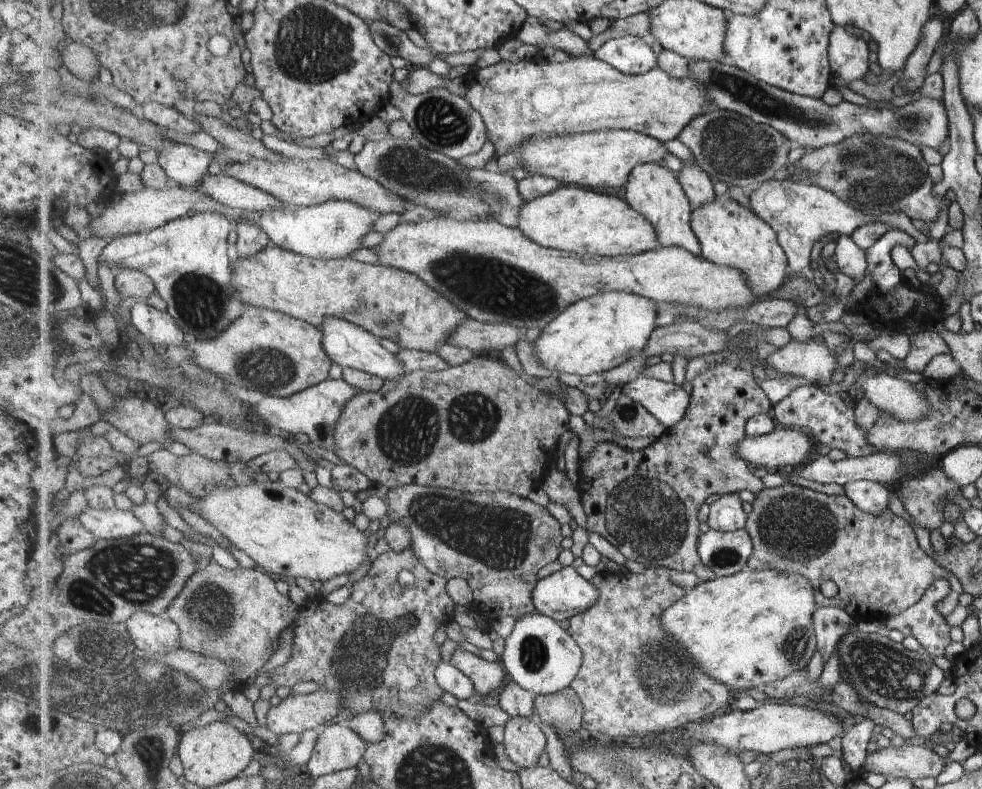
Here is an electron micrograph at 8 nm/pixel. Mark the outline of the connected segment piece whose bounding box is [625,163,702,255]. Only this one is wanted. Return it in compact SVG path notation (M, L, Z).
M661 163L638 164L631 171L625 192L627 202L656 226L661 246L682 246L693 254L702 254L702 243L692 227L692 214L695 208L677 174Z

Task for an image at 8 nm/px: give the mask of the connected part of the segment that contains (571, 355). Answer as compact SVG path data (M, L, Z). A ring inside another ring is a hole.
M607 291L576 302L567 310L564 310L557 318L544 324L532 336L535 338L534 343L540 361L545 368L553 372L553 375L568 372L579 374L579 376L587 376L587 374L610 371L633 357L641 356L657 327L658 309L656 301L637 293Z

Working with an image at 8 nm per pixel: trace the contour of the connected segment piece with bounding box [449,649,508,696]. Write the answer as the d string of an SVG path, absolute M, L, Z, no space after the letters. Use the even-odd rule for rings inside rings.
M456 649L449 662L473 681L479 695L487 696L493 690L503 688L508 680L500 659L487 662L473 652Z

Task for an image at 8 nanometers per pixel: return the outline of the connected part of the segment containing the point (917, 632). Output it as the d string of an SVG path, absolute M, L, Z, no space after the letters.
M943 578L935 580L921 595L921 598L894 617L881 619L886 626L882 631L899 630L903 637L913 636L922 650L933 658L943 656L949 644L948 629L951 628L937 612L936 605L949 593L949 583Z

